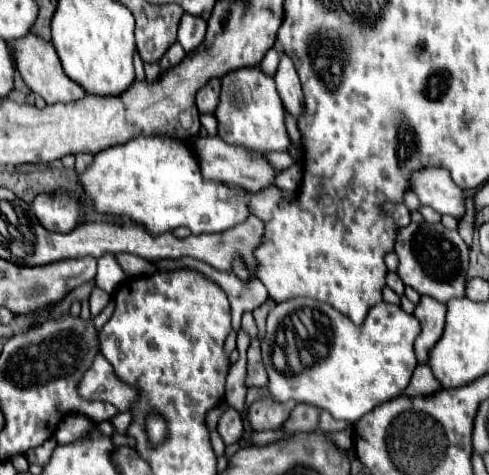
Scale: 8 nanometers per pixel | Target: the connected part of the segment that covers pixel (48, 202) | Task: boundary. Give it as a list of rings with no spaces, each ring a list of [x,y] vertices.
[[[41,194],[33,200],[33,212],[41,226],[49,232],[71,232],[81,220],[81,206],[69,194]]]

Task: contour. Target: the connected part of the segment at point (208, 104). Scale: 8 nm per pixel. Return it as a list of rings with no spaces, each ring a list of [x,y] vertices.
[[[213,78],[213,80],[209,80],[209,82],[197,92],[195,104],[197,104],[199,112],[203,112],[203,114],[213,114],[217,102],[219,102],[219,80]]]

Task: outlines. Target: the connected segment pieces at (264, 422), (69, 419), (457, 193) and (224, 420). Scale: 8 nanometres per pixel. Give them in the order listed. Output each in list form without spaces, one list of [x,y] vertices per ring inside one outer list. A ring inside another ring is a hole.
[[[263,396],[249,406],[249,424],[255,432],[279,430],[283,422],[289,418],[289,412],[289,404],[275,404],[273,400],[267,400],[267,396]]]
[[[71,414],[71,416],[65,416],[63,422],[59,424],[57,432],[55,432],[55,438],[59,444],[69,444],[85,434],[91,432],[91,420],[87,420],[85,416],[81,414]]]
[[[427,168],[423,172],[415,172],[411,176],[411,188],[419,196],[423,206],[431,206],[441,216],[449,214],[453,218],[461,218],[465,214],[465,192],[451,180],[451,176],[447,176],[447,172],[439,168]]]
[[[227,408],[223,412],[223,416],[219,418],[219,424],[217,424],[217,432],[219,436],[223,438],[225,446],[241,440],[241,434],[243,434],[243,422],[241,422],[241,416],[235,414],[233,408]]]

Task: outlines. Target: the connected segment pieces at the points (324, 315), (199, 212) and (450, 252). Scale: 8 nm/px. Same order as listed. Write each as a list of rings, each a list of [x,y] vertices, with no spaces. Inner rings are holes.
[[[293,298],[275,304],[267,314],[267,332],[261,340],[261,358],[267,370],[267,390],[275,402],[295,400],[297,404],[311,404],[319,410],[327,410],[335,420],[355,424],[375,406],[399,396],[417,366],[413,342],[419,336],[419,320],[387,302],[379,302],[367,314],[361,326],[353,326],[347,316],[335,312],[329,304],[313,298]],[[295,312],[307,330],[307,344],[317,344],[317,358],[313,368],[303,370],[297,376],[283,376],[271,364],[271,346],[275,332],[287,314]]]
[[[137,136],[129,144],[101,150],[99,154],[95,154],[93,164],[85,172],[81,174],[77,172],[77,180],[83,186],[87,198],[91,200],[95,212],[127,218],[133,224],[145,228],[153,236],[171,232],[179,226],[187,226],[193,234],[225,232],[227,228],[233,228],[251,214],[247,206],[249,194],[243,188],[231,188],[225,184],[207,184],[207,180],[199,176],[199,164],[195,164],[195,160],[191,160],[191,152],[183,148],[183,140],[167,136]]]
[[[411,222],[407,228],[399,230],[395,242],[395,254],[399,256],[397,274],[401,280],[417,290],[421,296],[431,296],[439,302],[465,296],[465,274],[469,266],[469,250],[461,240],[459,232],[447,230],[443,224]]]

